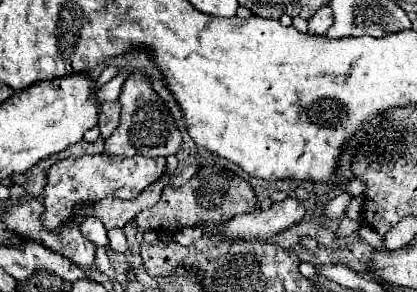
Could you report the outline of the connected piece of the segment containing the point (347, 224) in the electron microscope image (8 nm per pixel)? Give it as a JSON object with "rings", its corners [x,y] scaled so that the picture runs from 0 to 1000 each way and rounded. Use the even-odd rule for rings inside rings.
{"rings":[[[820,747],[815,753],[815,767],[811,767],[811,788],[806,788],[806,808],[811,815],[835,815],[835,808],[844,808],[854,788],[863,781],[863,767],[854,760],[854,753],[844,753],[844,747]]]}

